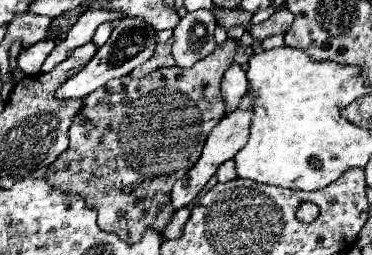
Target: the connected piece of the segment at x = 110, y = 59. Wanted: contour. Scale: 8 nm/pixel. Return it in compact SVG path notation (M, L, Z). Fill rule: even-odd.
M124 17L114 25L114 31L110 35L110 39L100 47L100 51L88 61L88 65L76 73L74 77L70 77L66 83L62 83L56 89L56 97L58 99L82 99L88 93L96 91L98 87L106 85L112 79L120 79L126 77L132 69L136 69L138 65L146 63L156 47L156 39L154 39L152 29L148 29L148 25L144 25L144 21L136 21L136 17Z

